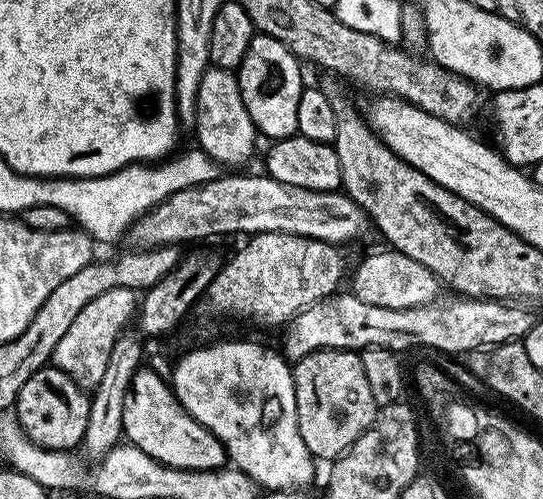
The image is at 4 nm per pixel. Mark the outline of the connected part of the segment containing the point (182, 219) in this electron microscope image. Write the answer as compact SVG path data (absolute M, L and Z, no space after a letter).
M220 174L207 184L199 184L196 188L186 188L177 194L161 201L156 208L144 212L129 229L130 247L135 250L145 248L163 248L166 244L184 246L190 240L207 240L210 236L227 236L230 232L284 232L308 236L321 242L329 242L336 246L344 246L355 240L369 228L369 217L359 205L355 204L342 191L318 192L305 190L297 186L289 186L277 182L273 177L260 176L227 176Z

